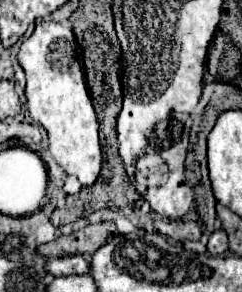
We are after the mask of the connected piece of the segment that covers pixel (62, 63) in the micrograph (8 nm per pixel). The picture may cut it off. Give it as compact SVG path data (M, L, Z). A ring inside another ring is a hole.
M39 21L33 35L21 43L19 65L27 75L27 111L45 127L49 137L49 153L67 175L75 175L83 185L93 185L102 167L99 123L89 97L85 73L79 63L71 27L55 21Z

